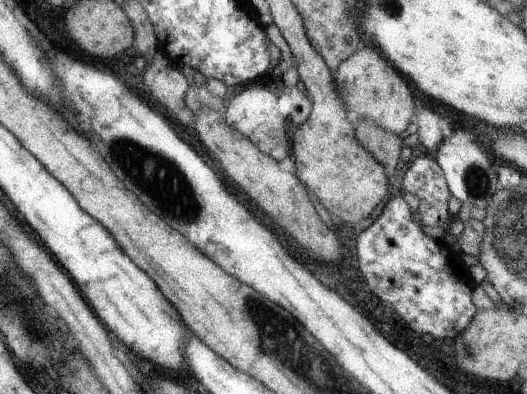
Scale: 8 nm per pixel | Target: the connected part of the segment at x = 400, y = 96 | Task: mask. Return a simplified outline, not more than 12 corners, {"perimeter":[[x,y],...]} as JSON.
{"perimeter":[[366,45],[333,79],[349,120],[396,135],[414,120],[411,85]]}

